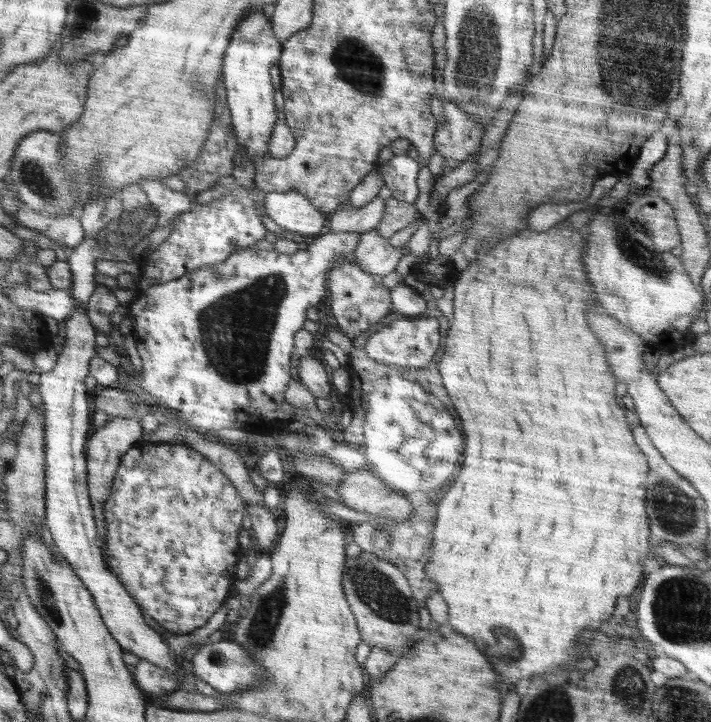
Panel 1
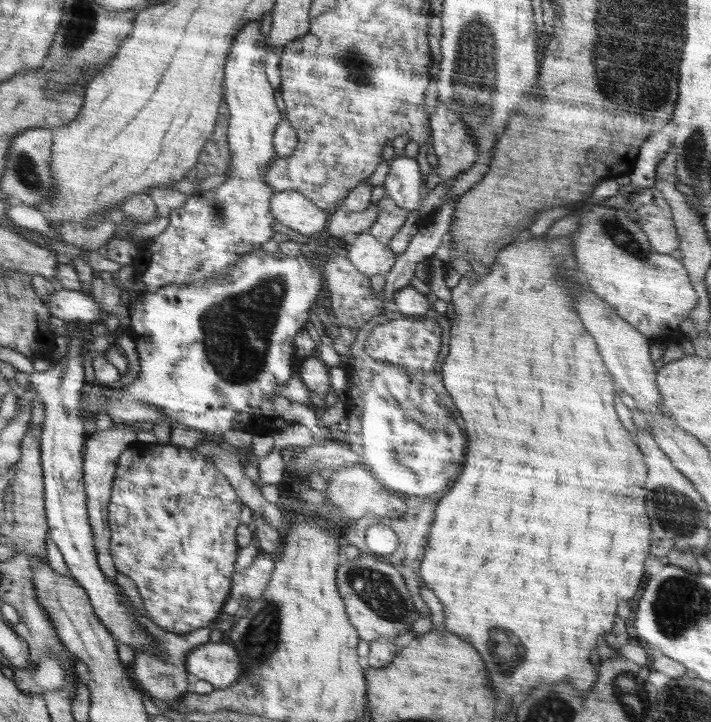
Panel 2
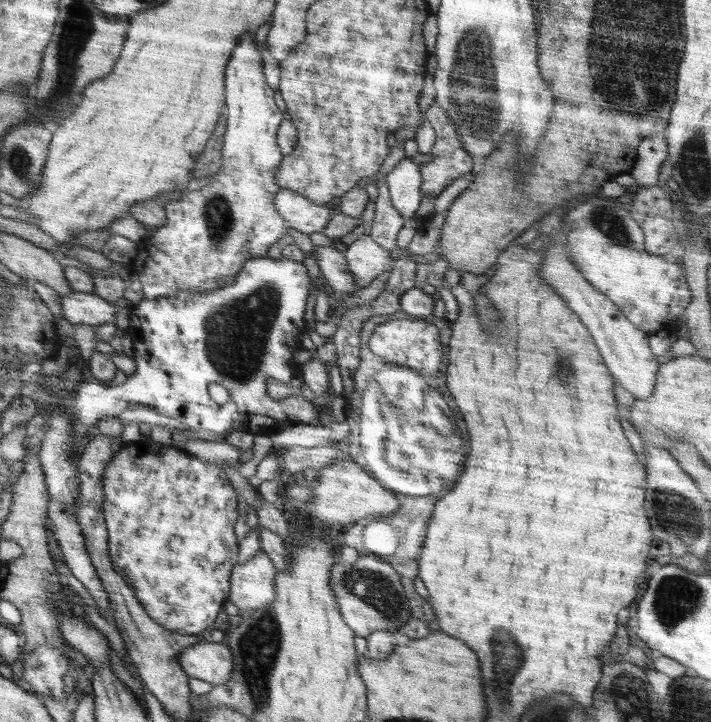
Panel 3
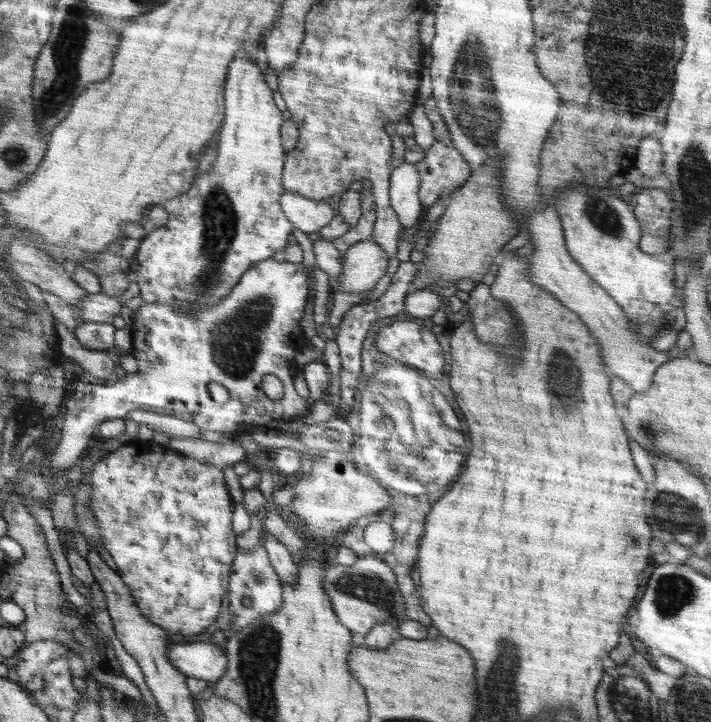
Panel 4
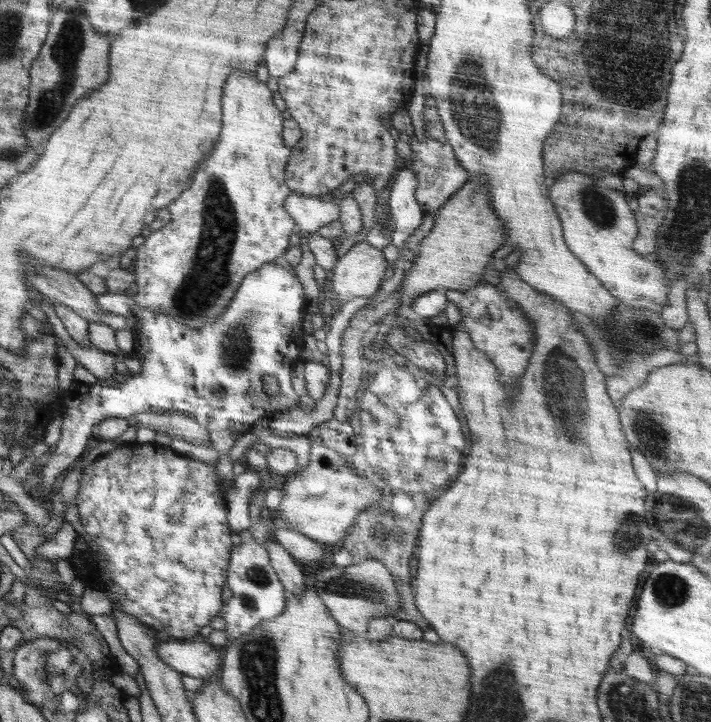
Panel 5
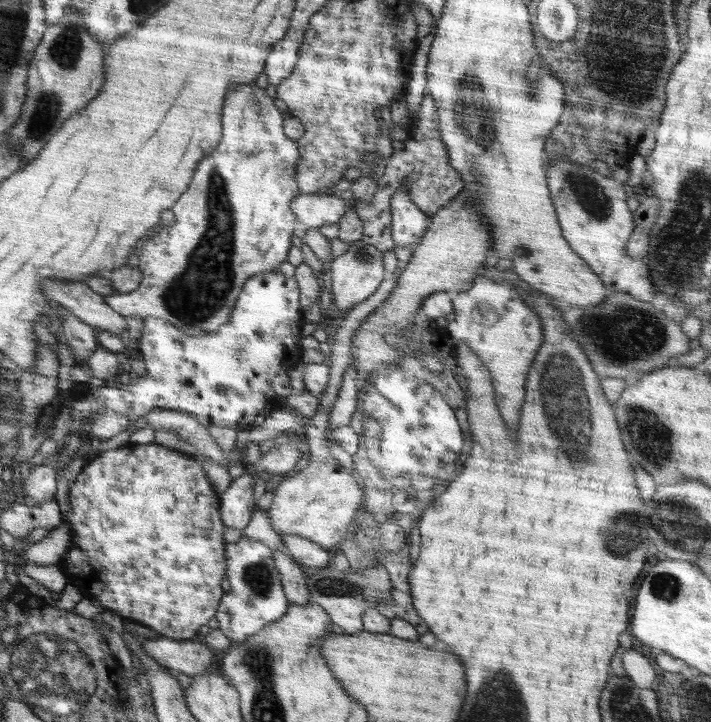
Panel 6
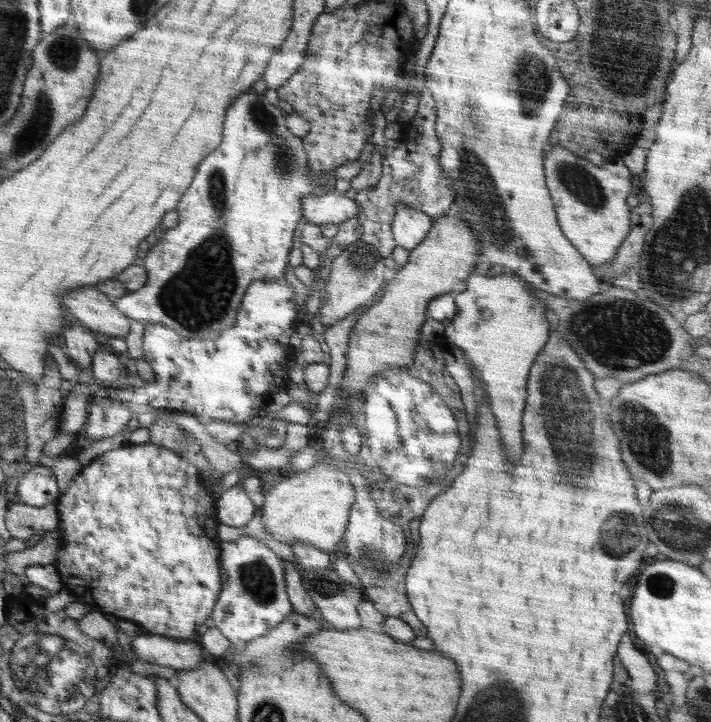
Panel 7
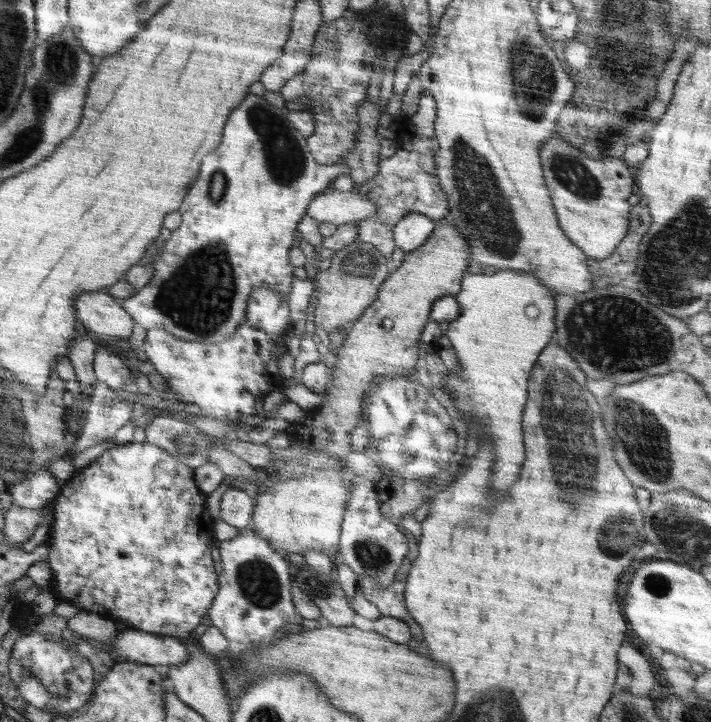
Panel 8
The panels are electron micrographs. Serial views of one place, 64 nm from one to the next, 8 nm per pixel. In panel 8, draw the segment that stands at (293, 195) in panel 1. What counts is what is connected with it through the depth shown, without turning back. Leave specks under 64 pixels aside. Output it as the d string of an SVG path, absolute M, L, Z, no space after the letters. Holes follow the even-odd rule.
M329 189L310 200L306 213L319 223L354 224L374 216L378 205L366 199L360 190L340 192Z

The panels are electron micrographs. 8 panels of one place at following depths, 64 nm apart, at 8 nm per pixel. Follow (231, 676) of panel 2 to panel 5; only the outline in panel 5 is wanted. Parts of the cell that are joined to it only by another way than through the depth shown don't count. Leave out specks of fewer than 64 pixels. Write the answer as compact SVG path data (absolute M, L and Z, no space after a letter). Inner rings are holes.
M203 638L193 640L170 639L170 641L162 641L156 645L156 654L158 658L180 672L182 675L188 675L192 678L202 677L204 679L212 678L214 670L218 670L221 666L222 656L221 650L213 647Z

